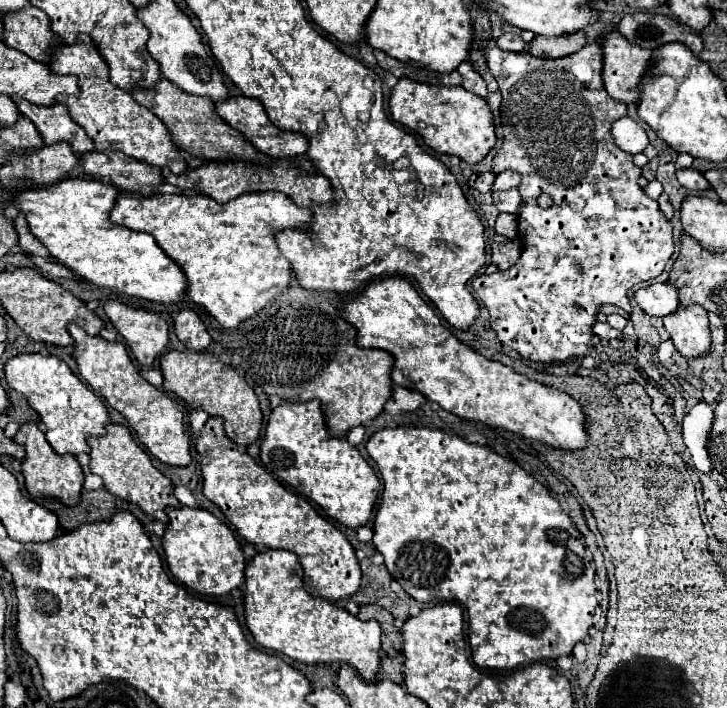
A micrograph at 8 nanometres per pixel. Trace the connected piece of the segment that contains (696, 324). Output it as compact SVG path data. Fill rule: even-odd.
M679 305L677 313L663 317L663 323L681 355L699 357L709 349L709 319L701 305Z

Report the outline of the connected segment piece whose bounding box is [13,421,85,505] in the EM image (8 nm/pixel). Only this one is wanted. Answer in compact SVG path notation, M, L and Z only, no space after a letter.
M29 421L23 423L13 439L25 449L23 477L25 477L27 491L33 497L57 497L67 505L77 505L81 487L83 487L83 479L85 479L79 461L73 455L57 455L53 447L47 443L45 433L35 423L29 423Z

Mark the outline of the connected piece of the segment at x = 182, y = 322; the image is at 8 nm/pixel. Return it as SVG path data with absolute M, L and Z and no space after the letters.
M181 309L175 317L175 333L179 341L191 351L205 351L211 343L211 335L207 333L205 325L191 309Z

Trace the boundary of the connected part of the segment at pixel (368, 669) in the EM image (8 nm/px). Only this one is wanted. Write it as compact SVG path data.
M267 549L259 553L245 569L245 621L253 639L265 647L301 663L347 663L359 671L365 681L375 681L381 667L381 623L375 619L361 621L351 615L347 609L341 609L327 599L315 599L303 589L301 581L301 563L299 557L291 551L273 551Z

